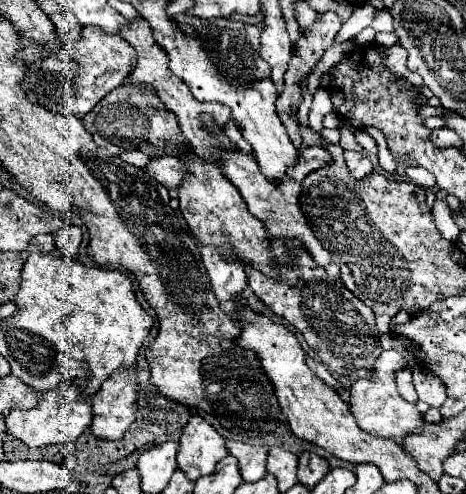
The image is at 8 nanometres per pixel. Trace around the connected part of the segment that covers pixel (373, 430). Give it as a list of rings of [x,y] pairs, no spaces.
[[[383,351],[381,353],[381,371],[373,371],[371,379],[357,379],[349,389],[351,411],[353,411],[359,427],[369,431],[371,435],[389,437],[389,439],[399,441],[411,433],[419,435],[419,431],[423,431],[423,427],[427,425],[423,415],[417,411],[417,407],[413,403],[407,403],[395,387],[395,373],[401,369],[405,369],[403,357],[397,351]]]

